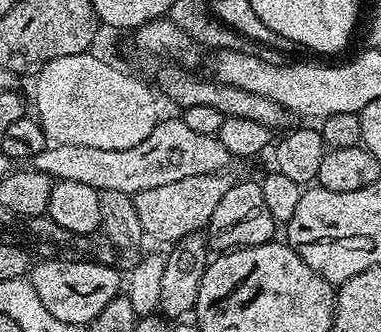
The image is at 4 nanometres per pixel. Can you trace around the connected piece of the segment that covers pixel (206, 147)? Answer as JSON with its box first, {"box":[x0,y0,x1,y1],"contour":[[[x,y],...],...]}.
{"box":[33,118,232,194],"contour":[[[181,118],[174,120],[159,119],[157,126],[140,142],[128,150],[99,150],[96,146],[72,146],[71,144],[47,143],[40,154],[33,158],[33,167],[48,174],[57,182],[84,182],[84,186],[104,190],[120,190],[137,194],[144,190],[153,190],[158,186],[168,186],[180,182],[180,178],[192,178],[222,174],[232,163],[230,151],[222,145],[217,136],[196,134]]]}

